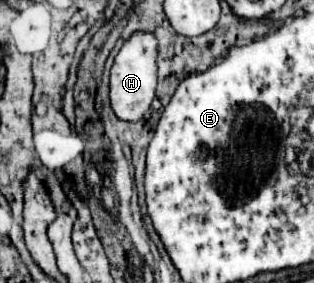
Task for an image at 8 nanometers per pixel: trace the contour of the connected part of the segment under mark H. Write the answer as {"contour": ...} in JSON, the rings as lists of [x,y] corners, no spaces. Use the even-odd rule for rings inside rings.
{"contour":[[[133,33],[111,67],[111,109],[121,121],[139,121],[151,107],[157,85],[157,39],[151,33]]]}

